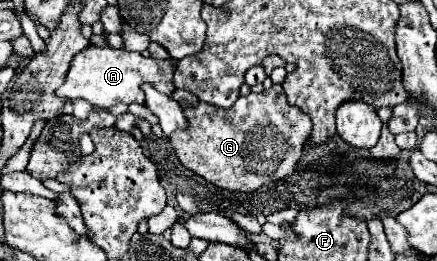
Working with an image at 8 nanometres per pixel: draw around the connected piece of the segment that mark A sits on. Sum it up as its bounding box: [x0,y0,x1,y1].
[55,46,175,108]

